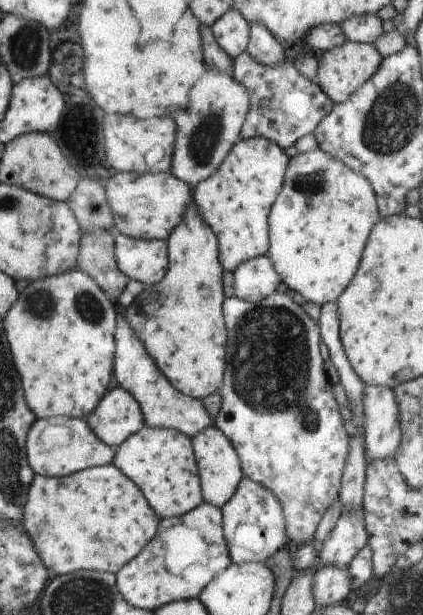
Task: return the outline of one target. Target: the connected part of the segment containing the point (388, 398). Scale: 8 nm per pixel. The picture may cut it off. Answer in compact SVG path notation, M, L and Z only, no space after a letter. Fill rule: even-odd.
M364 383L362 404L365 455L374 460L393 457L402 436L393 389L383 384Z

